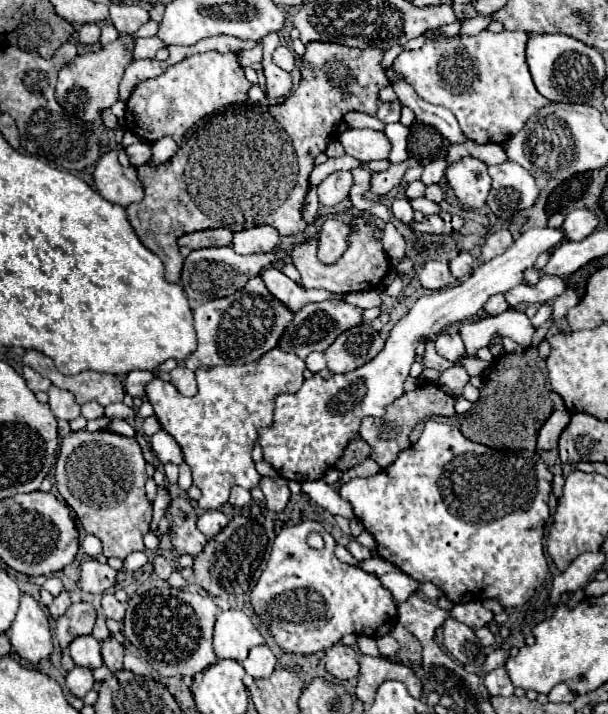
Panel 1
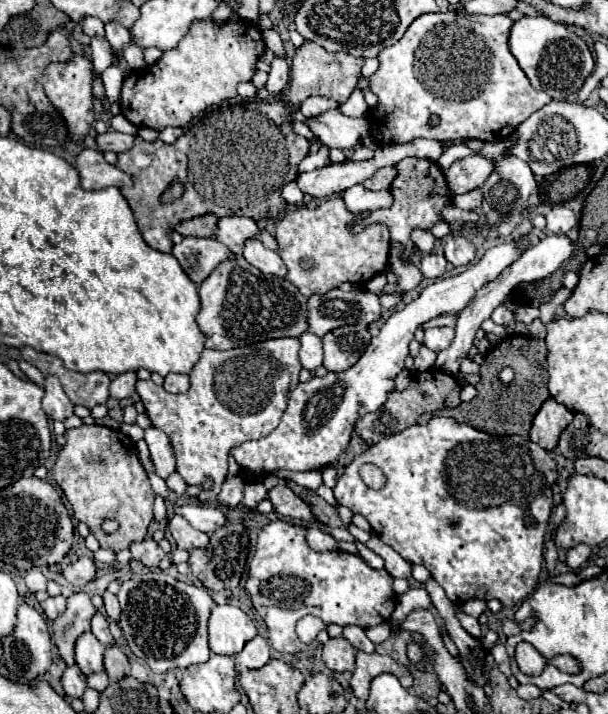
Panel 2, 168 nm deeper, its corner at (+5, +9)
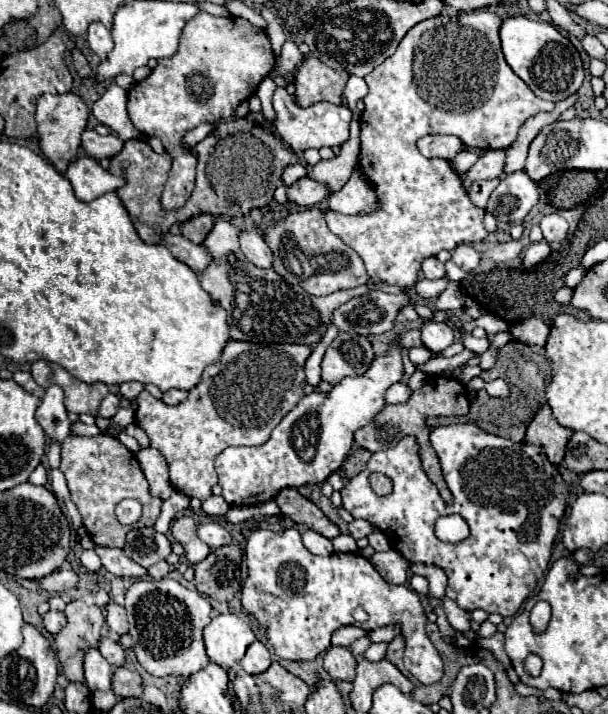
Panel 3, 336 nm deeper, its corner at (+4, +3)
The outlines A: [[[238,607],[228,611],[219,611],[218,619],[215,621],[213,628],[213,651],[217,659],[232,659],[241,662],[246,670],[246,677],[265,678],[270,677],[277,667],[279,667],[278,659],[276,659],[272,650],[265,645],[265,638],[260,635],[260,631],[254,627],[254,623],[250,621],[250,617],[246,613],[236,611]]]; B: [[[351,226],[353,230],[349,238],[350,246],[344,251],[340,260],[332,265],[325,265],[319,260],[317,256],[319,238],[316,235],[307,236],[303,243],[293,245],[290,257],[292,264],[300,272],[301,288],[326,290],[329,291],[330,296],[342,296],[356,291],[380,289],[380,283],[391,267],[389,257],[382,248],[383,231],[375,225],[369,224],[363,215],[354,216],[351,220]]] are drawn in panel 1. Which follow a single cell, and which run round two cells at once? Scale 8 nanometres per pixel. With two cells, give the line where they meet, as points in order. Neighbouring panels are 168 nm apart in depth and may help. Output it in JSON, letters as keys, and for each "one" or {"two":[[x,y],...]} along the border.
{"A":{"two":[[264,644],[254,646],[242,662]]},"B":"one"}

